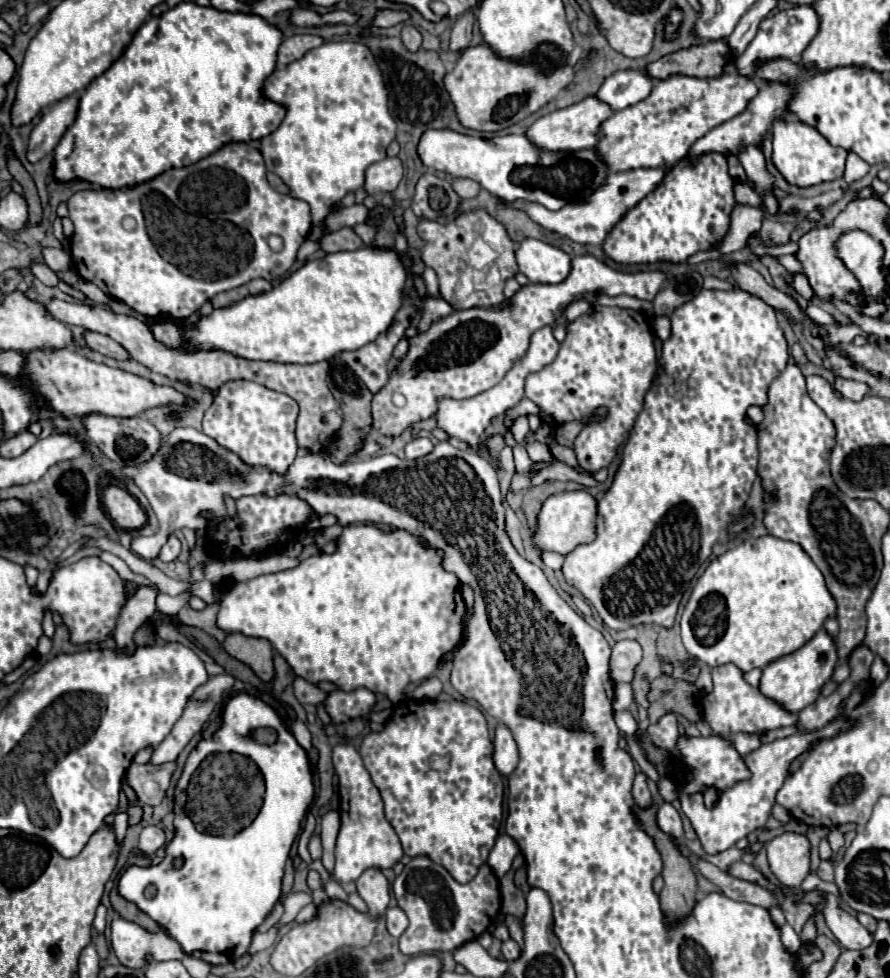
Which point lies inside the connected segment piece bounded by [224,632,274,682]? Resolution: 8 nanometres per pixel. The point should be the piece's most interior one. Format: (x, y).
(256, 652)

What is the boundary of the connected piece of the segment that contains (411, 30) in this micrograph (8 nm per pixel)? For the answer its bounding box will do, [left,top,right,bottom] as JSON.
[400,24,422,52]

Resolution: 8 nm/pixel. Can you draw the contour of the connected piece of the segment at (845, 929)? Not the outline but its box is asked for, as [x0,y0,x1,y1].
[824,896,874,950]

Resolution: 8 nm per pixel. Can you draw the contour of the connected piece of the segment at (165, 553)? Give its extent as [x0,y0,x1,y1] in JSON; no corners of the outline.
[160,534,180,562]

